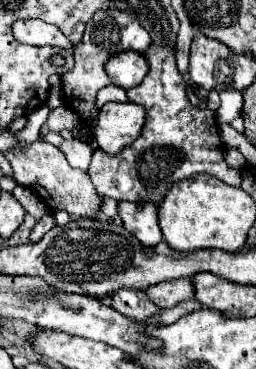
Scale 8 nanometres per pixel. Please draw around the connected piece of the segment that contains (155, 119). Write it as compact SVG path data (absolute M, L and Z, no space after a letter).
M150 46L144 52L150 72L146 78L128 90L128 98L146 108L146 124L136 142L126 146L120 154L106 154L100 148L92 154L90 180L96 190L114 200L152 202L158 206L164 194L192 174L212 174L230 186L240 186L240 170L224 162L224 144L218 134L216 114L208 108L192 106L186 96L186 80L176 68L174 50L168 46Z

